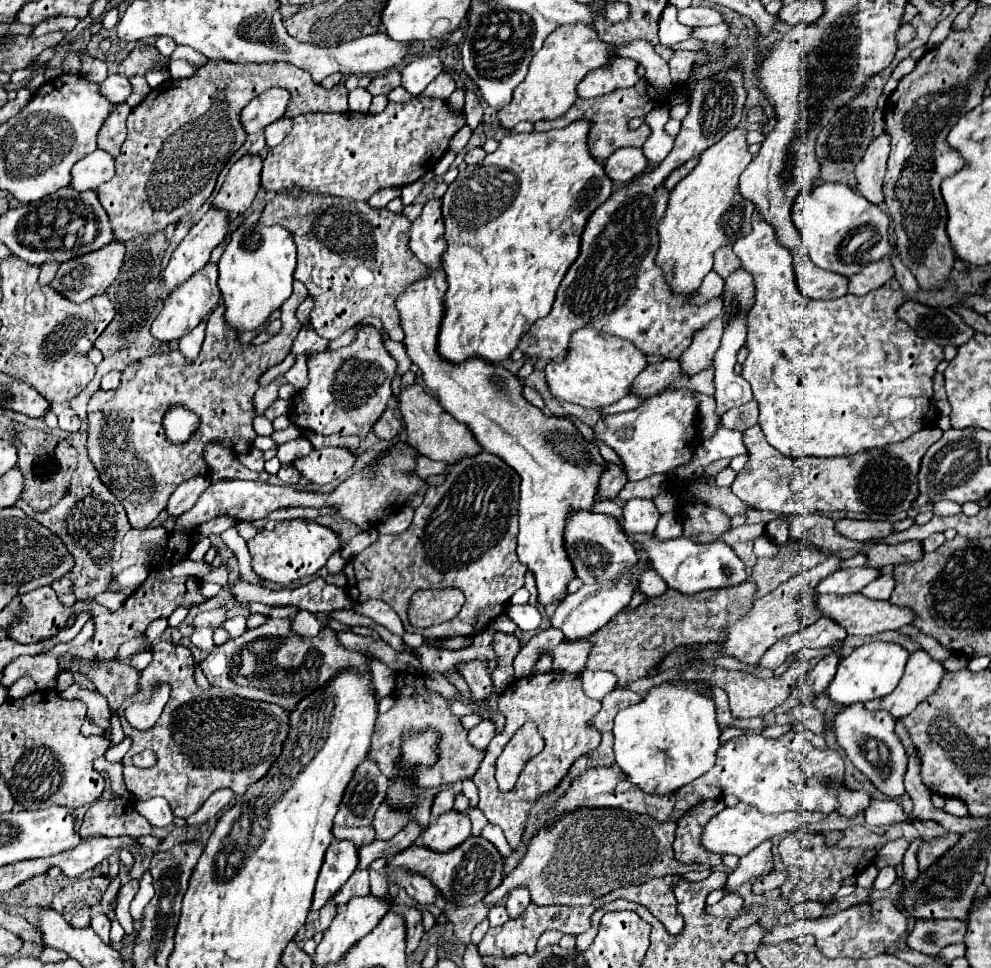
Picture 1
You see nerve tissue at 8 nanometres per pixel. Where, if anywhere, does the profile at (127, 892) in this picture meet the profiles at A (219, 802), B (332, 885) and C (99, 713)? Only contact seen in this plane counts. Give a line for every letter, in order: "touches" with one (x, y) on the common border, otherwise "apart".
A: apart
B: apart
C: apart

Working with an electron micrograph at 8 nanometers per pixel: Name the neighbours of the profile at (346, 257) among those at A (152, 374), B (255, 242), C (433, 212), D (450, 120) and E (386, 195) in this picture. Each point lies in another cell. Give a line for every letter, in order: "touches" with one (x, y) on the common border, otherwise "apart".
A: touches (302, 284)
B: touches (293, 239)
C: touches (412, 251)
D: touches (322, 195)
E: touches (374, 207)

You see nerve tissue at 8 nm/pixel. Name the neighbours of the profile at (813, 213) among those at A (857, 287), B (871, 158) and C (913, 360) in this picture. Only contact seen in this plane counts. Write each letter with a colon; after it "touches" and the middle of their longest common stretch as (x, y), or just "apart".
A: touches (873, 262)
B: touches (866, 198)
C: touches (903, 293)

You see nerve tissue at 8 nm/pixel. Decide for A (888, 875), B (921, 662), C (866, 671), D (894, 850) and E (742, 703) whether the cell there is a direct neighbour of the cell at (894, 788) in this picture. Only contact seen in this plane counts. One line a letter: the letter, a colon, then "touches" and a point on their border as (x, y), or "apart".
A: apart
B: touches (879, 710)
C: touches (852, 704)
D: apart
E: apart

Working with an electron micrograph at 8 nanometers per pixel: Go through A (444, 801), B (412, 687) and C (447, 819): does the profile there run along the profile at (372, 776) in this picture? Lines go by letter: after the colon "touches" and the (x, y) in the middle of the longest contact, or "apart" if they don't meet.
A: apart
B: touches (378, 767)
C: apart

